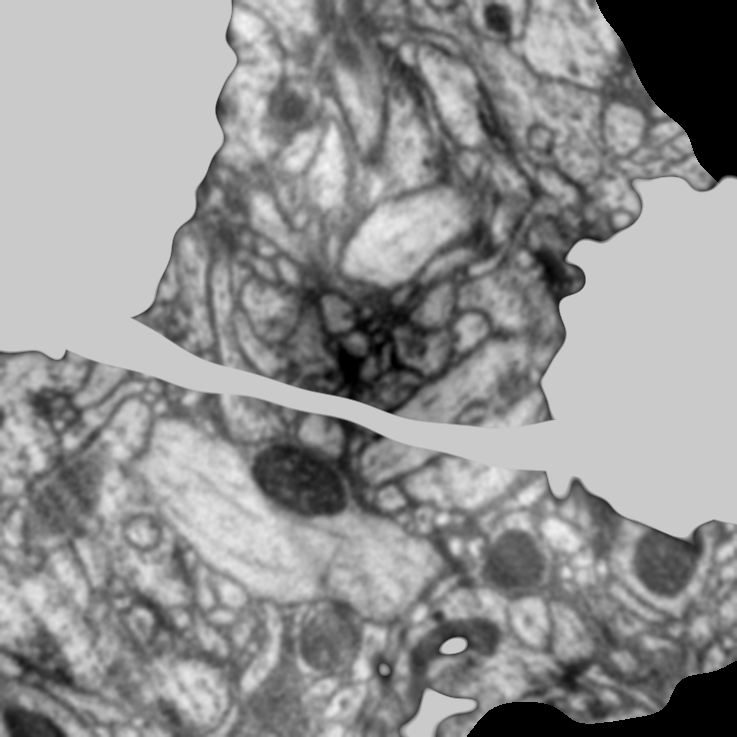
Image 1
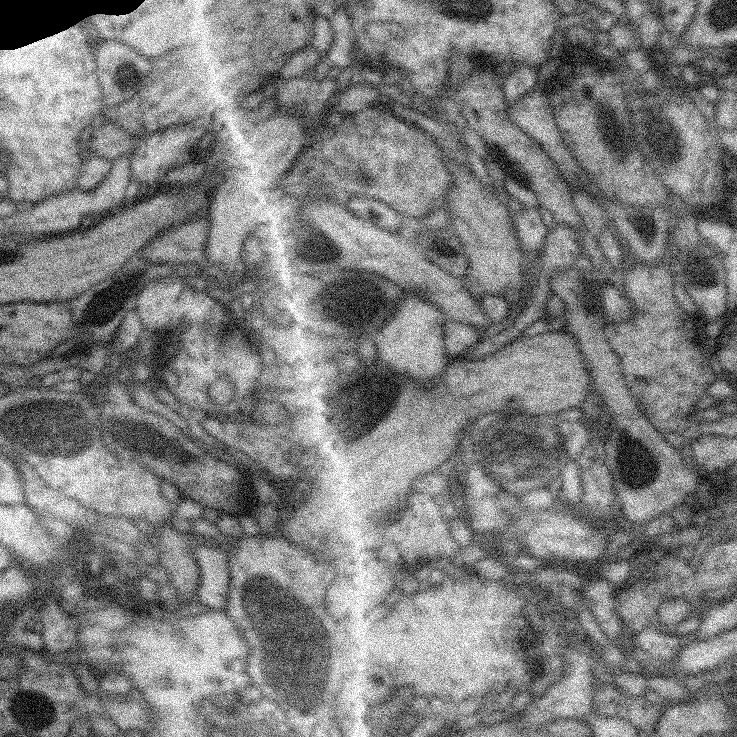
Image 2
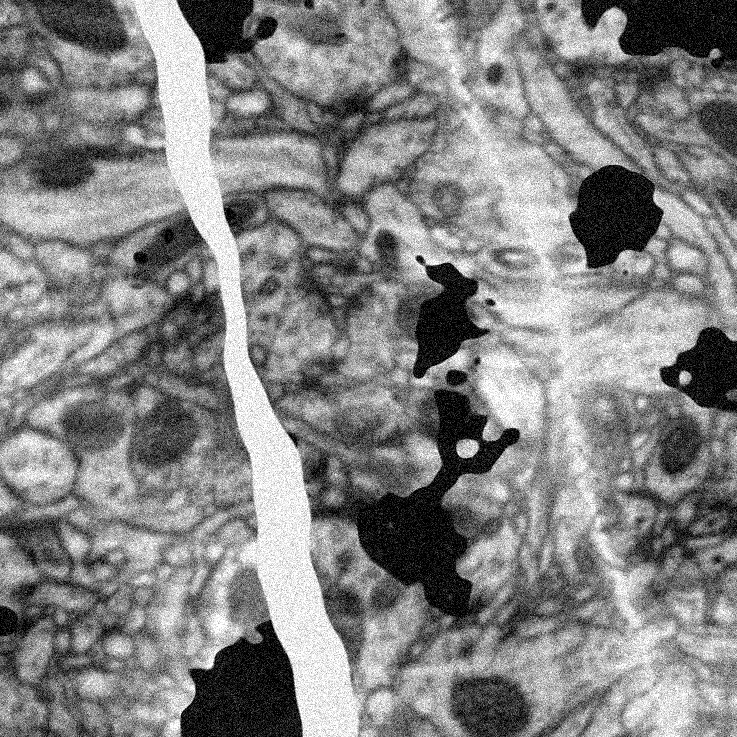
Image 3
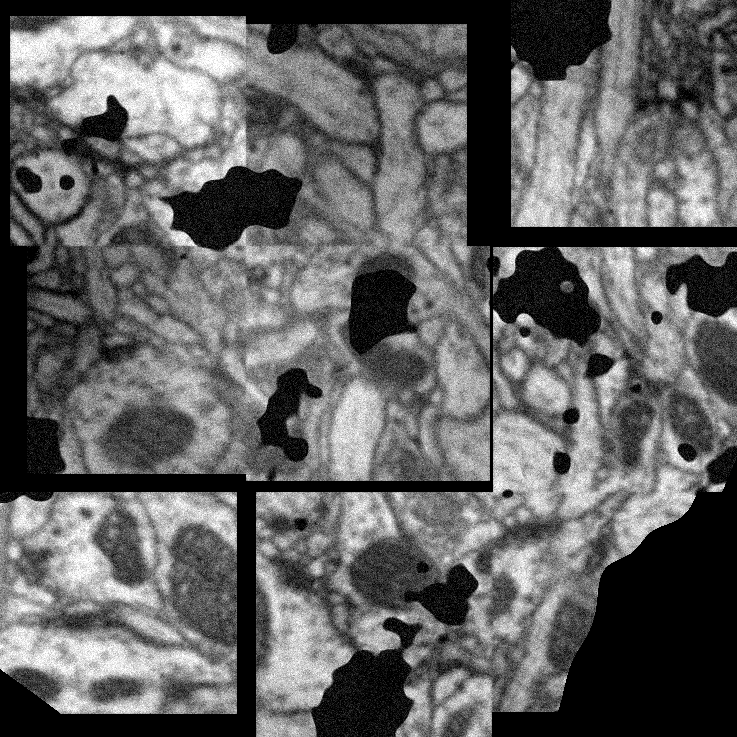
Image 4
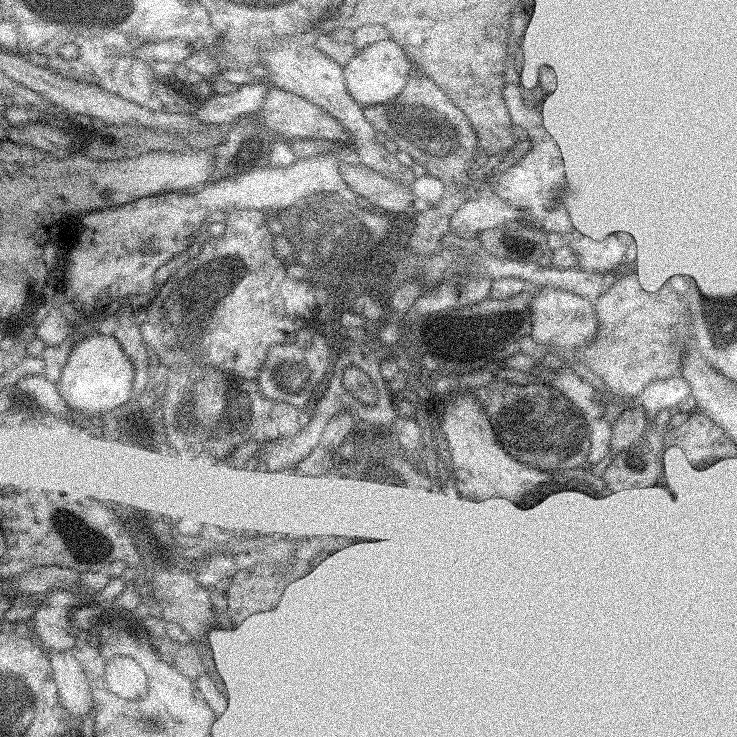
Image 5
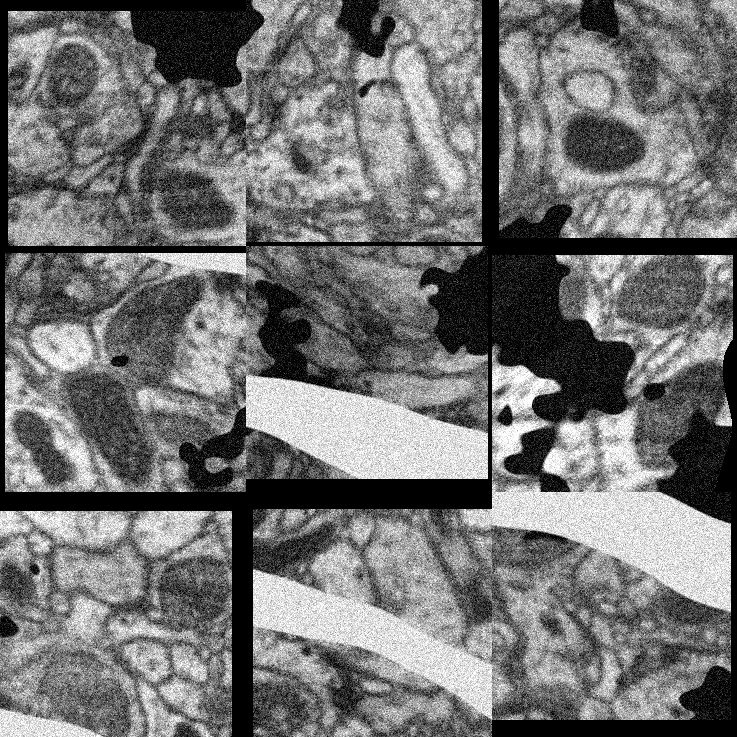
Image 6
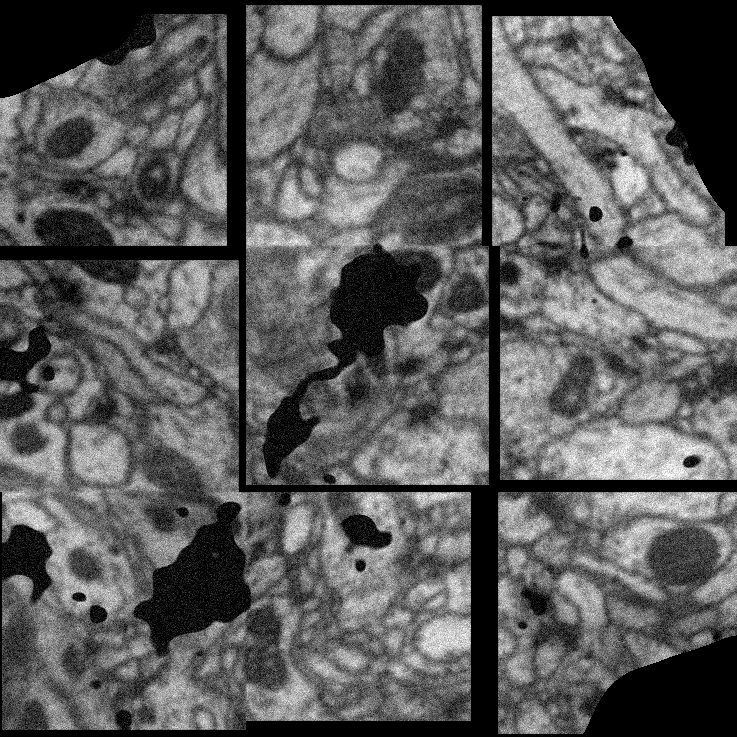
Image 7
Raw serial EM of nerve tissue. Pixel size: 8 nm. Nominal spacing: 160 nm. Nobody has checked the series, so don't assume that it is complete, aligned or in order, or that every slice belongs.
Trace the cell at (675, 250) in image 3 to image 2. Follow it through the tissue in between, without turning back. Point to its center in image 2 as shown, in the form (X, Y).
(615, 307)

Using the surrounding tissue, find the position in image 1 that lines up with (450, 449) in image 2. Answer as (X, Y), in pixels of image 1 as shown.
(296, 591)

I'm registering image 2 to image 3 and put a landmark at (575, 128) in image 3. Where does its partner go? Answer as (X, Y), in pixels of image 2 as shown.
(499, 131)

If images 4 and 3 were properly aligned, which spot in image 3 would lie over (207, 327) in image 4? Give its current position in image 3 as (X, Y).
(313, 478)

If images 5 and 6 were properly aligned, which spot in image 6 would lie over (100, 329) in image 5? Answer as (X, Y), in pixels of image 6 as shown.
(59, 320)

